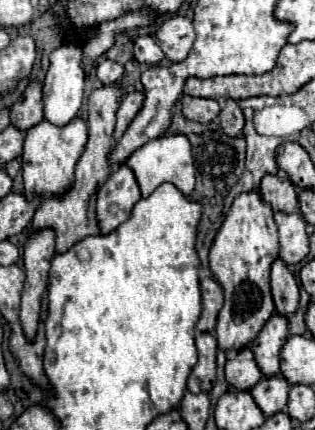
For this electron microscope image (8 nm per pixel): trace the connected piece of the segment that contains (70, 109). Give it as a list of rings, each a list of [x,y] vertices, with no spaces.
[[[61,44],[49,54],[49,70],[43,82],[43,102],[45,102],[45,120],[49,120],[55,126],[65,126],[71,122],[83,100],[85,90],[85,70],[83,70],[83,48],[77,44]]]

